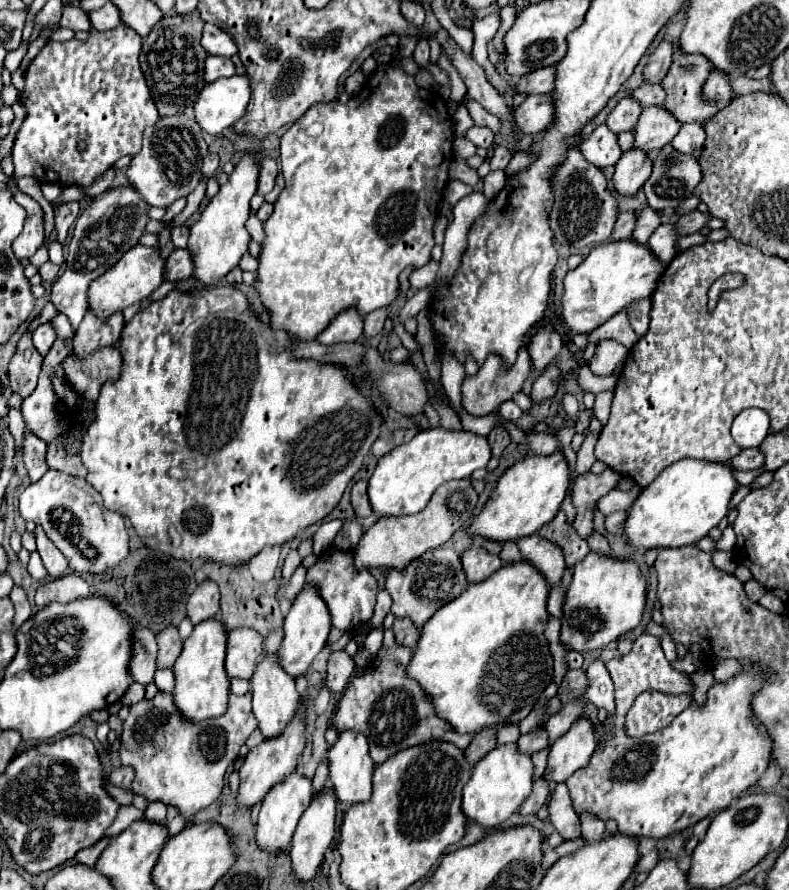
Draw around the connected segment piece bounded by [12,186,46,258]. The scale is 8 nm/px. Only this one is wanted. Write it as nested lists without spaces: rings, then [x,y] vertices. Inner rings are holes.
[[[14,186],[14,194],[16,194],[16,202],[20,206],[24,206],[24,210],[26,210],[26,222],[24,222],[22,232],[14,240],[12,248],[14,248],[14,254],[18,258],[30,258],[44,244],[44,236],[46,236],[46,232],[44,232],[44,210],[34,198],[20,192],[16,186]]]

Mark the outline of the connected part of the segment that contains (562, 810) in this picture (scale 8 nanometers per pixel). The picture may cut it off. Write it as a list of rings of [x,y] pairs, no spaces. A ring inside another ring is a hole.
[[[556,784],[556,790],[548,802],[548,812],[550,812],[550,820],[552,820],[554,828],[560,832],[560,836],[564,840],[580,836],[580,832],[578,832],[580,822],[574,812],[572,798],[568,794],[566,784]]]

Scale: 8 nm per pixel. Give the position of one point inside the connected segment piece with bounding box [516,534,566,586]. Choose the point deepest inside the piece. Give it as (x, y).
(548, 556)

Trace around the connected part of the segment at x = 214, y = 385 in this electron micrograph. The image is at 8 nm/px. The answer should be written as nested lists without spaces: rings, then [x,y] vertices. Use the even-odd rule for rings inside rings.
[[[204,286],[194,290],[172,290],[162,300],[154,300],[148,308],[140,310],[130,322],[124,324],[120,346],[122,372],[118,380],[108,380],[96,400],[96,418],[82,438],[82,464],[88,470],[86,482],[102,494],[104,506],[112,512],[128,516],[136,534],[146,546],[182,560],[206,558],[220,564],[244,564],[256,556],[264,546],[284,544],[296,532],[320,522],[340,502],[350,480],[360,472],[364,460],[370,456],[372,444],[382,432],[382,416],[372,406],[370,398],[356,386],[350,370],[342,364],[318,364],[316,360],[294,360],[290,348],[296,340],[284,330],[274,330],[264,324],[252,310],[252,304],[234,286]]]

